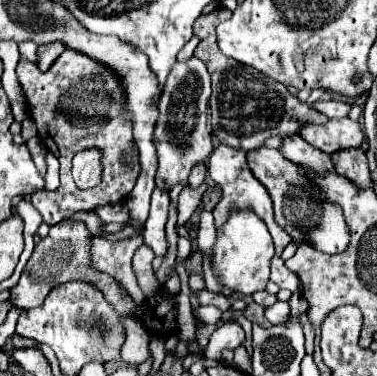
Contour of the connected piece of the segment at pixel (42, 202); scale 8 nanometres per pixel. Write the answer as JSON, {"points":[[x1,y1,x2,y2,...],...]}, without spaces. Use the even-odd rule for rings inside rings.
{"points":[[65,50,47,72,39,72,37,66,25,58,17,64,17,80,27,96,27,108,31,112,33,122,37,124,37,132,41,142,45,140,49,150,57,150,57,158,61,162,61,186,55,192,37,192,31,196,33,206,41,212,43,222,53,226,75,212,81,210,97,210,105,204,117,204,123,202,141,172,139,160,135,160,131,166,123,162,125,154,135,154,133,150,133,138,131,138,131,122,125,116,121,98,121,86,111,76,105,66,97,66,97,62,85,58,83,54,77,54,75,50],[43,124,47,124,47,134,43,136],[91,140,91,144,87,144],[87,146,97,146,105,154,105,170,101,184,93,190,77,190,73,186,73,178,69,174,71,158,85,150]]}

